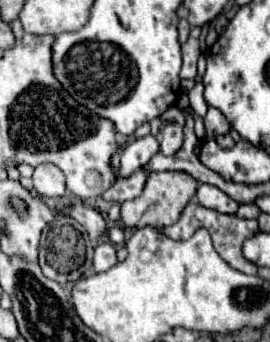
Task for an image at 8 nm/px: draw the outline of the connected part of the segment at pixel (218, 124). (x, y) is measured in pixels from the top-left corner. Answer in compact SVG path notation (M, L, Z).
M208 108L208 114L204 116L204 126L206 126L206 136L208 138L216 138L220 134L228 134L230 132L230 124L224 118L224 114L218 108Z

